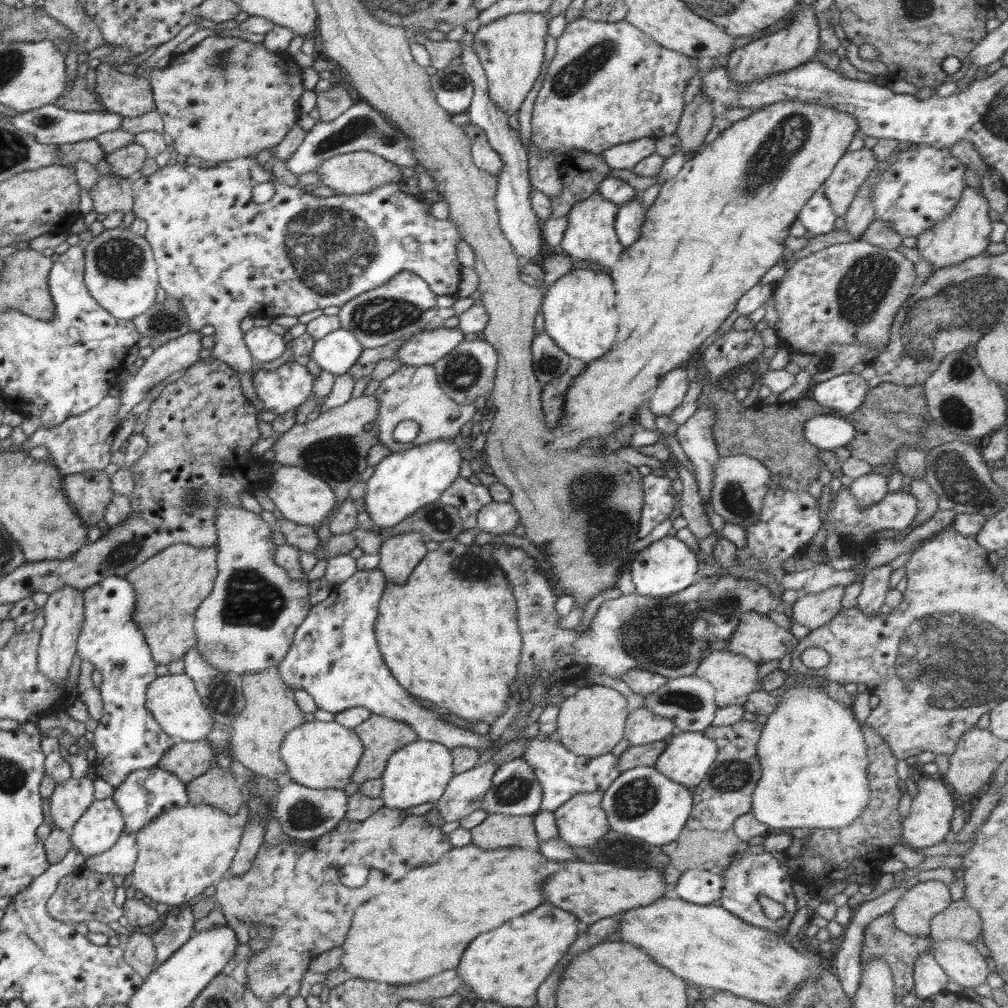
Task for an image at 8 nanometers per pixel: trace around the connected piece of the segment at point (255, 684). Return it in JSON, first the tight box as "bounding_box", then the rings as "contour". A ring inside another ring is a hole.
{"bounding_box":[229,665,306,781],"contour":[[[276,665],[262,672],[244,672],[242,676],[242,691],[246,699],[243,714],[232,722],[234,736],[229,743],[233,748],[233,756],[254,774],[268,777],[276,781],[287,772],[286,763],[281,759],[280,746],[290,730],[306,722],[305,713],[299,708],[296,691],[288,688],[280,676]]]}

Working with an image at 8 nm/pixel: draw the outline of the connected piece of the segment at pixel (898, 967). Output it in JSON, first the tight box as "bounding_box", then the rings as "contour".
{"bounding_box":[860,913,933,996],"contour":[[[892,913],[877,916],[870,922],[864,931],[862,949],[860,958],[863,966],[872,960],[884,960],[888,963],[892,973],[895,986],[895,994],[898,996],[906,995],[908,992],[915,990],[915,980],[913,979],[914,961],[922,952],[931,952],[933,940],[930,936],[920,938],[902,932],[894,925]]]}

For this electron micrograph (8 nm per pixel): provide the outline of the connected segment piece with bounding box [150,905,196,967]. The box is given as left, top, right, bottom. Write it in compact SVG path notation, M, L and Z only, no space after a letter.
M189 905L169 907L162 928L150 934L156 946L156 967L166 962L194 934L195 921Z

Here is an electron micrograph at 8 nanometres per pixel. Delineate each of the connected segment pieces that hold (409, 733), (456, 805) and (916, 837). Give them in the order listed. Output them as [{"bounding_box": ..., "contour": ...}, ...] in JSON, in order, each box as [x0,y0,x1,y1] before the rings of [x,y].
[{"bounding_box":[351,715,418,785],"contour":[[[371,715],[354,729],[354,733],[362,741],[364,753],[352,773],[351,782],[360,785],[364,781],[381,778],[390,755],[418,741],[414,729],[405,722],[379,715]]]},{"bounding_box":[436,759,498,822],"contour":[[[490,759],[483,765],[455,774],[436,803],[442,820],[454,822],[479,810],[497,768],[498,764]]]},{"bounding_box":[901,775,956,850],"contour":[[[922,775],[915,778],[917,794],[911,799],[911,809],[908,816],[901,822],[903,838],[915,850],[934,846],[946,839],[951,830],[953,814],[956,810],[954,793],[943,780],[935,780]]]}]

